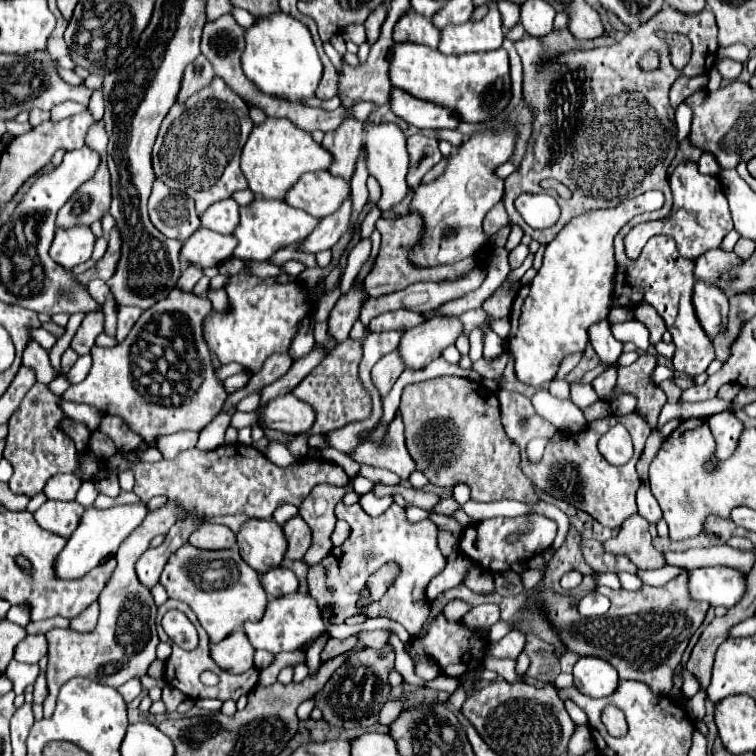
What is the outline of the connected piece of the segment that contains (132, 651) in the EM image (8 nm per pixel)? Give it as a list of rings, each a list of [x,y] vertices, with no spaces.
[[[165,503],[165,507],[149,513],[143,523],[121,543],[115,559],[117,567],[107,587],[99,595],[101,615],[99,623],[89,633],[79,633],[73,629],[51,629],[45,633],[49,641],[49,663],[47,663],[47,689],[49,695],[43,701],[45,717],[53,715],[57,691],[71,677],[87,677],[101,681],[109,687],[121,687],[133,677],[143,677],[149,665],[155,661],[155,647],[159,643],[155,615],[157,605],[147,587],[143,587],[135,575],[135,561],[149,549],[149,543],[155,535],[167,533],[169,527],[179,519],[179,507],[175,503]]]

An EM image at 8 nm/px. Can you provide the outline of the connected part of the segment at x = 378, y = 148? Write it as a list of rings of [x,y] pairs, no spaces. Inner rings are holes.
[[[365,121],[365,143],[363,143],[365,155],[367,155],[367,171],[371,177],[375,177],[381,185],[381,201],[377,203],[383,211],[399,203],[405,193],[407,193],[407,165],[409,165],[409,155],[405,149],[405,135],[395,123],[373,123]]]

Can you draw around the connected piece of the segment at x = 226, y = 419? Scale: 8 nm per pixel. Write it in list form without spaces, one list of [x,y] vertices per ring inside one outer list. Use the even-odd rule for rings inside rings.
[[[219,413],[201,433],[199,433],[199,441],[197,447],[203,451],[211,451],[217,449],[217,445],[225,443],[225,429],[231,423],[231,415],[229,413]]]

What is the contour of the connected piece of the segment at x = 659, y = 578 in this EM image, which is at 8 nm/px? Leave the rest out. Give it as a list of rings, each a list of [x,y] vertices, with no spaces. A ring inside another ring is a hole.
[[[671,565],[655,571],[637,571],[637,575],[645,585],[665,585],[667,581],[671,581],[675,575],[681,575],[681,573],[689,573],[689,571],[683,567],[671,567]]]

